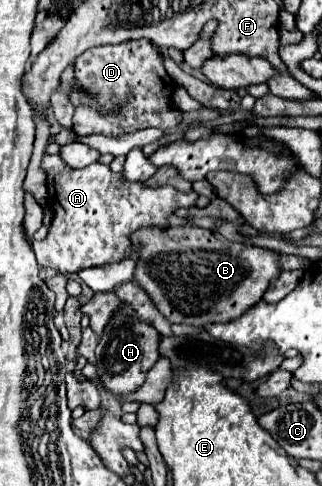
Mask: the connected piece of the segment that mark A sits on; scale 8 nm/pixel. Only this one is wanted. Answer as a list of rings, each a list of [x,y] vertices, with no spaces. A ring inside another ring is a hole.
[[[45,155],[43,169],[47,171],[47,207],[53,211],[53,225],[43,241],[33,243],[33,251],[41,267],[53,267],[59,273],[77,273],[87,267],[123,261],[131,245],[131,231],[153,223],[167,223],[173,209],[191,207],[197,201],[195,191],[181,193],[171,185],[137,189],[137,183],[127,185],[121,173],[113,173],[101,163],[71,169],[63,165],[61,157]]]

